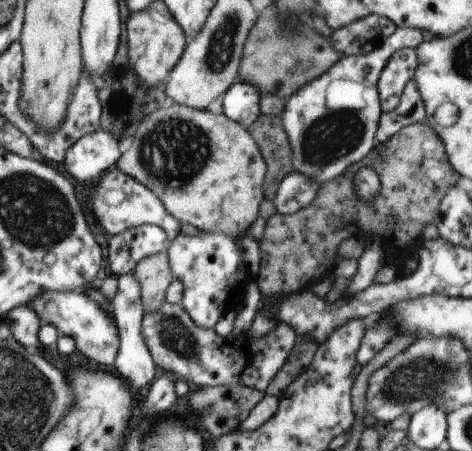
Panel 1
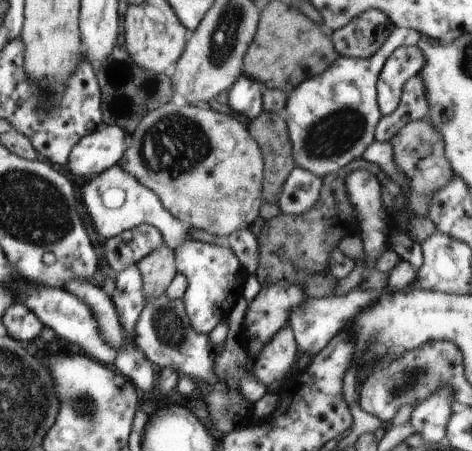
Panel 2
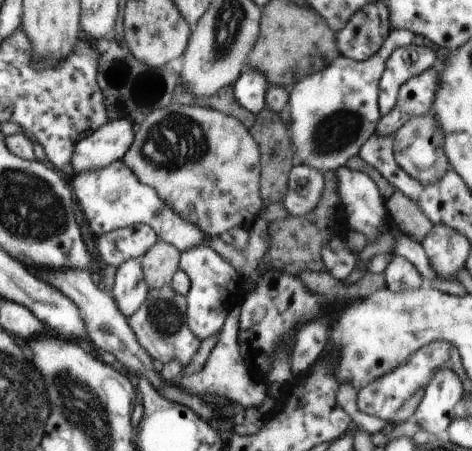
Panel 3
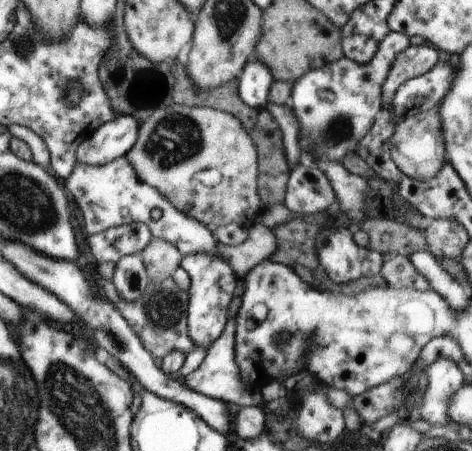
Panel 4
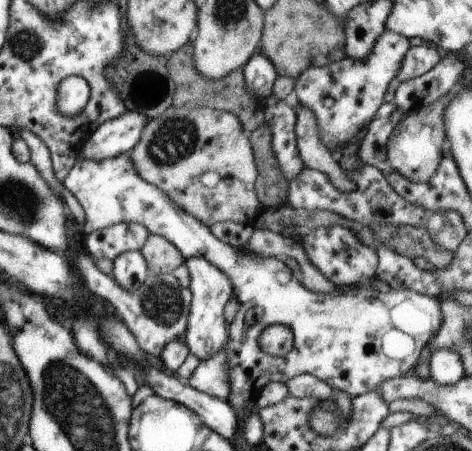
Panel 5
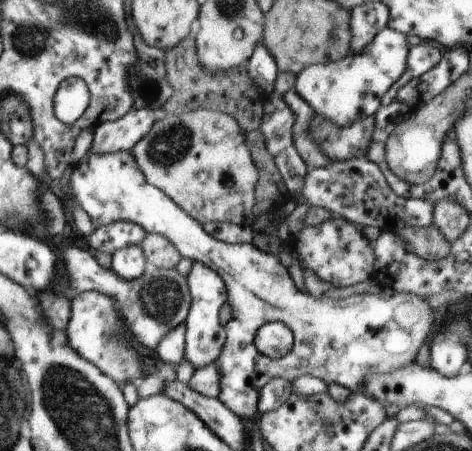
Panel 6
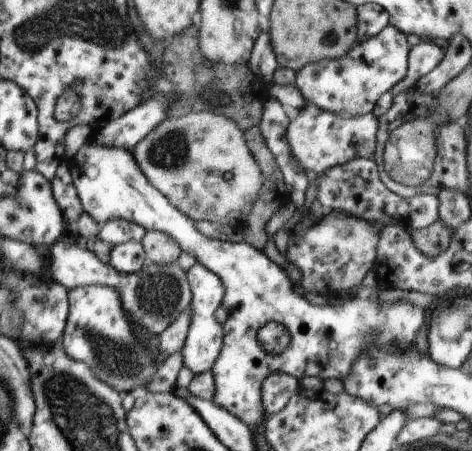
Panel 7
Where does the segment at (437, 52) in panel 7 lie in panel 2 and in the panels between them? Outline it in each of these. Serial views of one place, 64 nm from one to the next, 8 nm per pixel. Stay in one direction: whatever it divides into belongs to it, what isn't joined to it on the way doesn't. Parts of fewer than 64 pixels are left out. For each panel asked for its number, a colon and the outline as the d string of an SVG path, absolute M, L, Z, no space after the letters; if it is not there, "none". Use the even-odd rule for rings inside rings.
2: M415 46L397 48L383 64L377 80L377 106L381 116L389 116L399 100L401 100L401 88L403 84L417 76L423 68L423 54Z
3: M411 44L405 48L397 48L385 64L385 72L379 80L379 112L387 116L397 100L399 86L413 76L429 70L437 62L437 52L425 48L423 44Z
4: M409 46L407 50L403 50L395 58L383 84L383 108L389 108L393 104L393 96L403 82L427 74L437 64L437 56L437 48L429 46Z
5: M421 44L421 46L411 46L403 58L401 64L401 72L391 80L383 100L385 104L391 104L395 100L395 90L399 88L401 82L409 82L413 78L419 78L423 74L427 74L441 58L437 56L437 50L433 50L433 46Z
6: M421 42L417 46L411 46L409 48L409 54L407 54L407 70L405 70L405 74L381 96L381 106L389 106L397 98L397 92L407 82L411 82L413 78L419 78L421 74L429 72L439 62L441 62L441 54L439 54L439 50L435 46L431 46L427 42Z

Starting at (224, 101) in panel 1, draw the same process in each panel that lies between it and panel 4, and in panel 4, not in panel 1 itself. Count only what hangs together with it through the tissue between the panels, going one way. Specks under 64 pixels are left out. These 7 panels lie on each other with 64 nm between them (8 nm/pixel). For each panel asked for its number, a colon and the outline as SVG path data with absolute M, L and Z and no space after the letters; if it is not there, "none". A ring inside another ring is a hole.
2: M241 74L239 80L227 90L227 102L235 114L255 120L263 112L263 84Z
3: M245 66L241 76L233 82L233 96L239 106L249 110L251 114L259 114L265 108L267 88L269 88L269 82L265 74Z
4: M249 58L249 62L243 66L239 80L239 98L245 102L245 106L263 110L269 102L269 90L273 84L273 74L269 66L265 66L261 60Z

